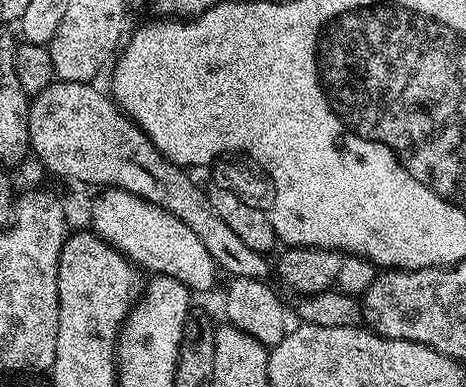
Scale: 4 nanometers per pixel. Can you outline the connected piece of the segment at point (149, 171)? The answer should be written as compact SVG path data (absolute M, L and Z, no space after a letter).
M54 81L49 88L34 95L29 102L29 140L33 154L51 174L59 178L72 178L75 182L88 182L98 188L118 188L136 194L147 202L167 210L177 220L189 224L193 233L205 244L209 256L213 256L216 267L223 270L231 278L262 278L268 277L269 262L264 255L253 252L236 234L229 229L229 224L213 212L210 197L190 178L188 171L176 162L170 162L164 154L149 140L139 126L136 126L106 93L103 94L91 82Z

